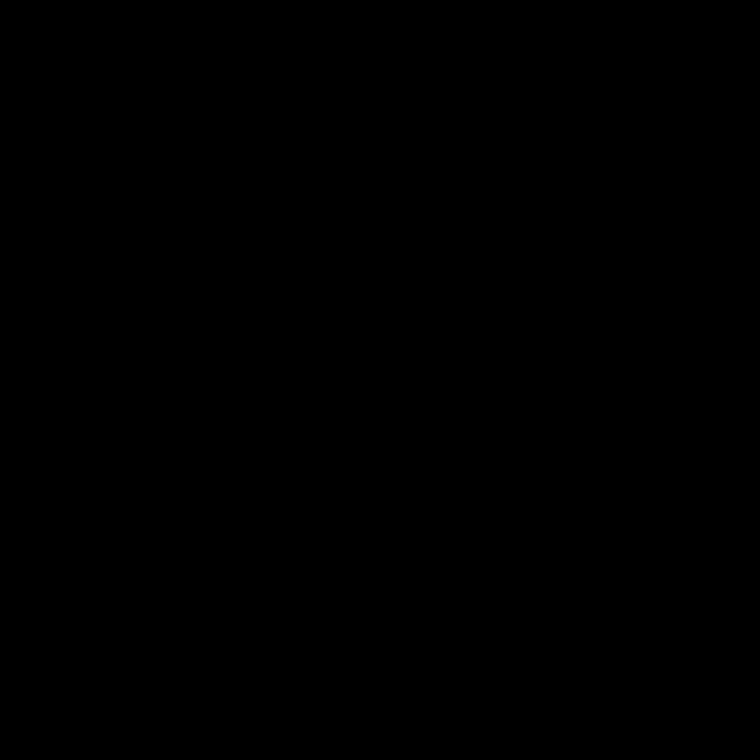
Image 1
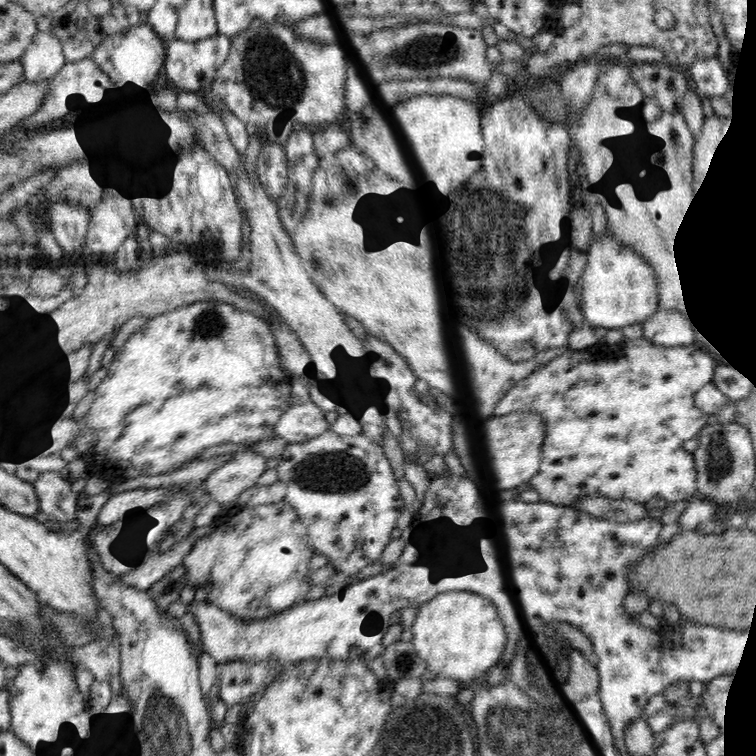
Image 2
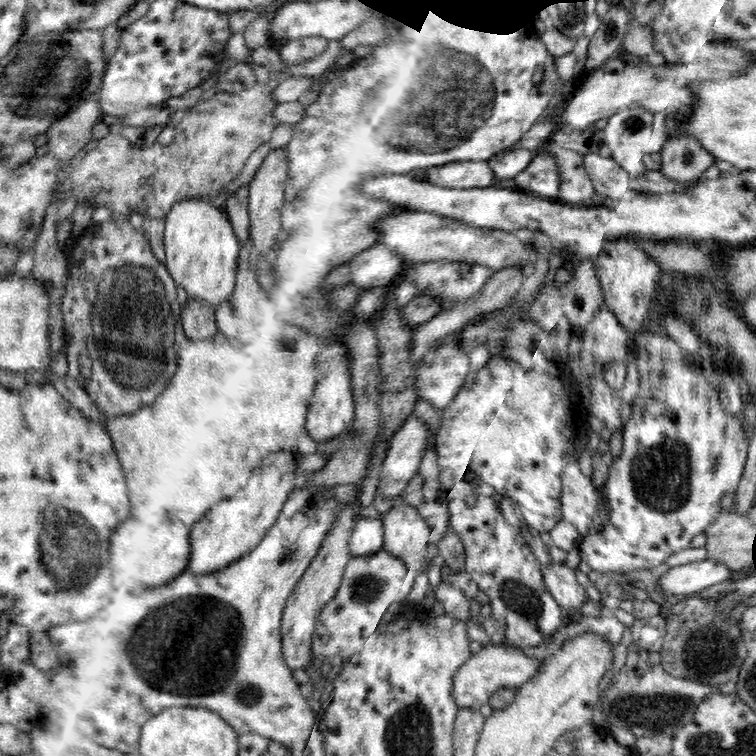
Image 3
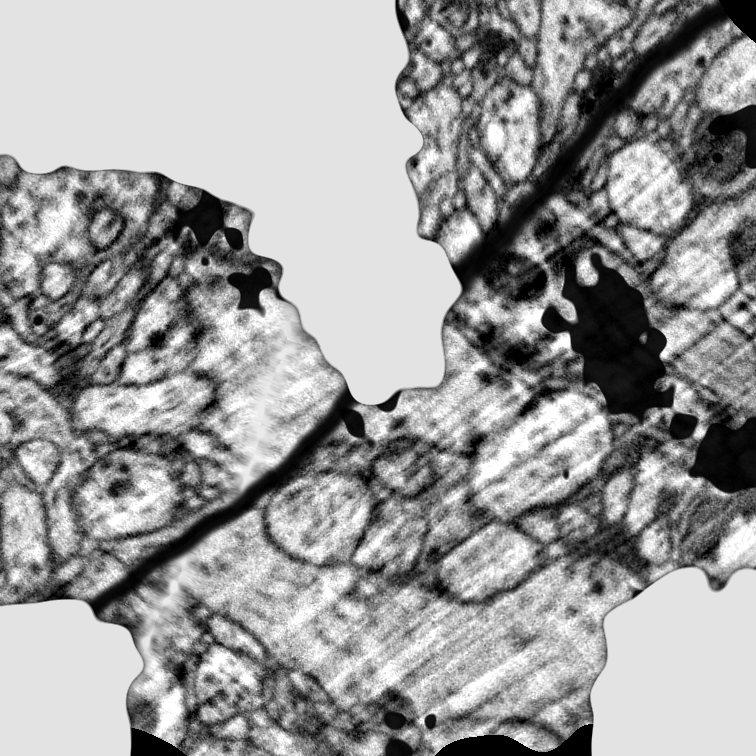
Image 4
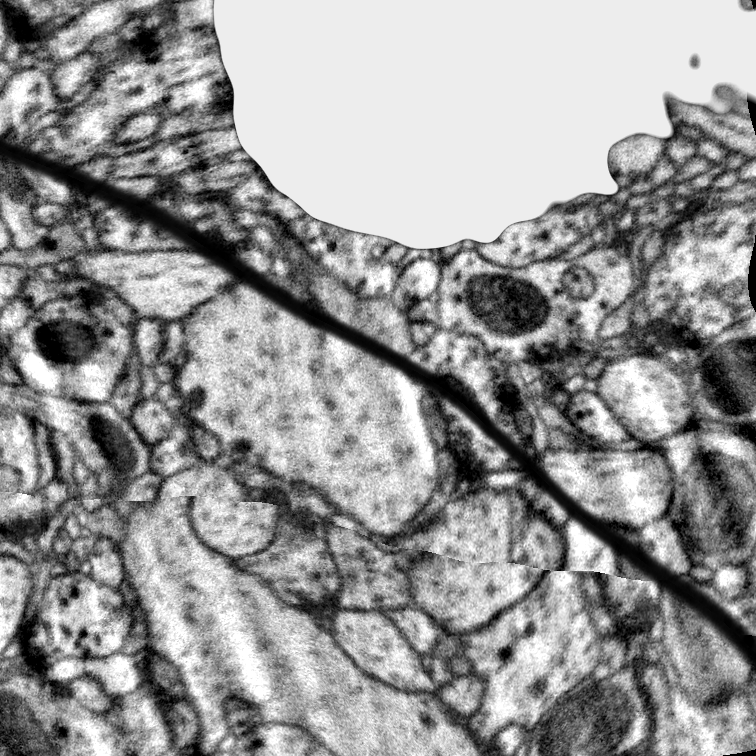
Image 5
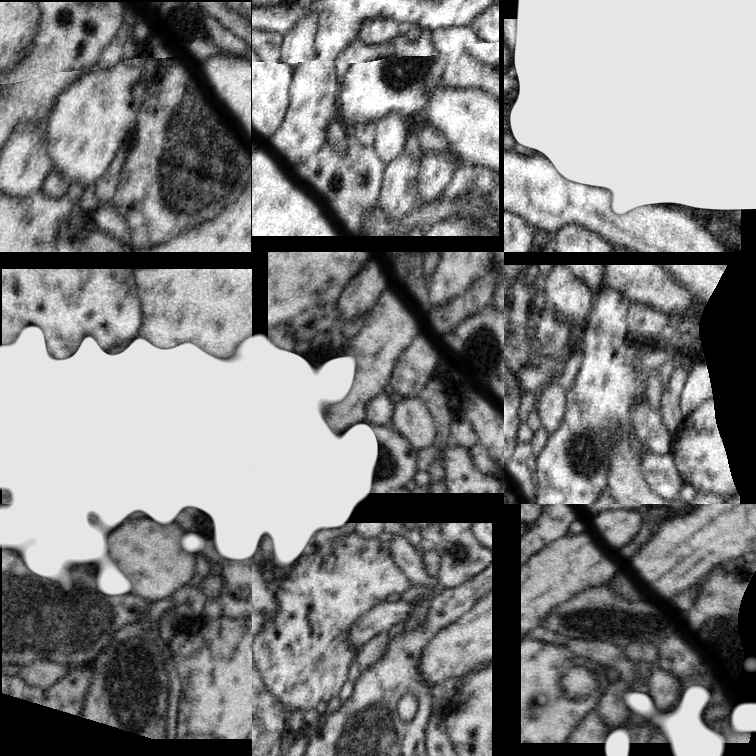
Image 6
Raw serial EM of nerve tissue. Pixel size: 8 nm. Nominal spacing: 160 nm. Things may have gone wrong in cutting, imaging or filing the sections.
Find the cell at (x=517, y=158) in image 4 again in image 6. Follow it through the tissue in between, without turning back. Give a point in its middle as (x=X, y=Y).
(x=303, y=651)

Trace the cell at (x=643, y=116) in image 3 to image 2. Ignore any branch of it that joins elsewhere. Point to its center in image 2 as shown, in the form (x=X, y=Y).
(x=44, y=59)

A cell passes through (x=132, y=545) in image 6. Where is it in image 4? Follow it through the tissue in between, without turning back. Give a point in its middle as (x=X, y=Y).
(x=643, y=185)

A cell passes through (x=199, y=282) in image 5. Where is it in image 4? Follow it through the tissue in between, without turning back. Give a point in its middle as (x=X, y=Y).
(x=169, y=406)

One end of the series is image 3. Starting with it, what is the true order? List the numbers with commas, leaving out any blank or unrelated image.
3, 6, 2, 5, 4

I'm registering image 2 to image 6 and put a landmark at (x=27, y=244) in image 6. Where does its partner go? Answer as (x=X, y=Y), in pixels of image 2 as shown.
(x=643, y=374)

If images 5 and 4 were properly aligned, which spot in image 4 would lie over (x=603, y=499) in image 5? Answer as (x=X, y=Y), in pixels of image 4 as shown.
(x=671, y=300)

